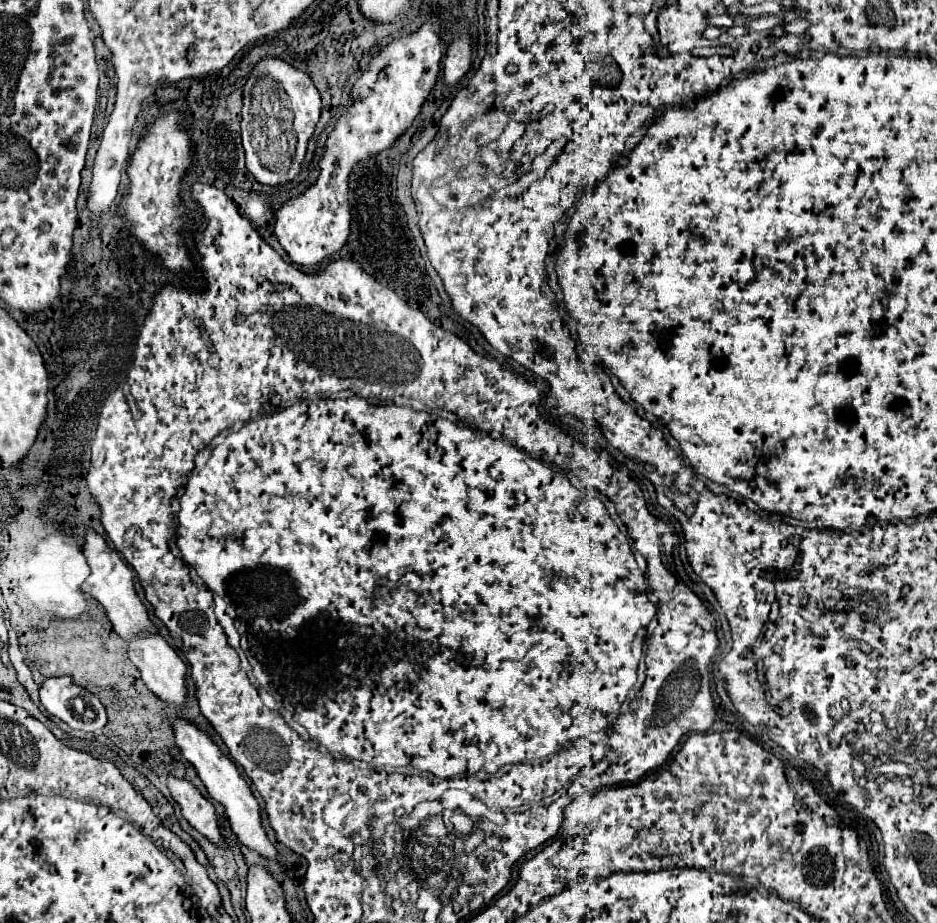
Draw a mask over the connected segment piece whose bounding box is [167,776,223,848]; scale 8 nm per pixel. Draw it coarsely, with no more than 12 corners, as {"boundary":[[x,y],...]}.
{"boundary":[[187,780],[167,786],[183,818],[217,848],[223,836],[213,804]]}

